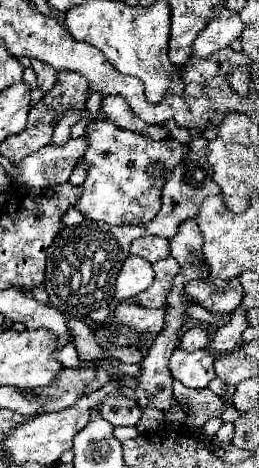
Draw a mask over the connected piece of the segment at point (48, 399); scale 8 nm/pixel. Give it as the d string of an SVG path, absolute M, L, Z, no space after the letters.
M96 366L94 368L62 368L52 386L44 386L32 392L40 394L40 398L46 402L46 412L64 410L84 394L84 388L92 382L92 378L96 378L96 370L98 370Z

